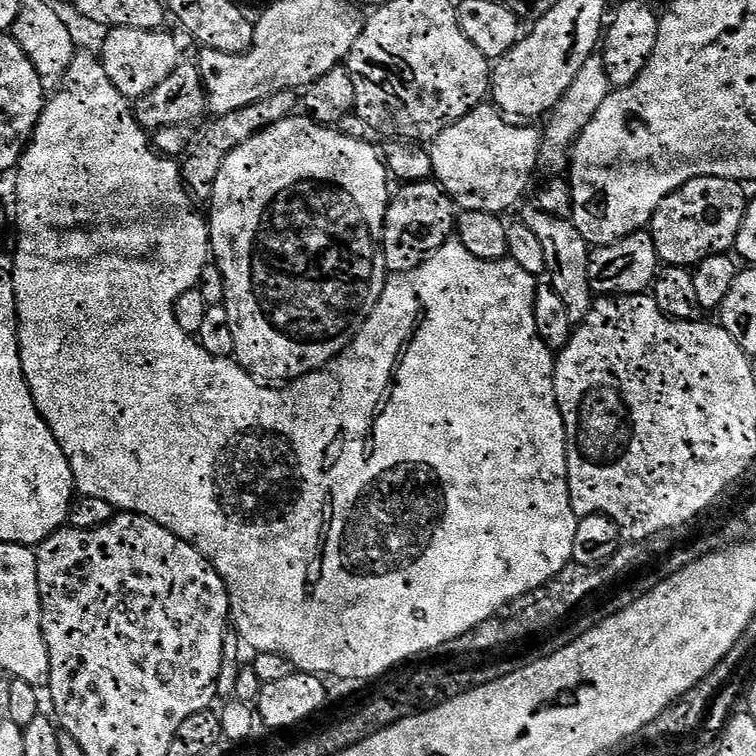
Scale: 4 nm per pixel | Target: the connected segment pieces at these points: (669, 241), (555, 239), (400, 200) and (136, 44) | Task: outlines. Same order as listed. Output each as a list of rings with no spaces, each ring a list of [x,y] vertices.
[[[703,176],[686,182],[660,203],[652,215],[650,231],[656,252],[665,265],[673,268],[691,269],[711,256],[723,256],[733,251],[738,230],[742,226],[744,211],[748,209],[749,197],[744,196],[745,185],[738,180],[727,180],[717,176]]]
[[[525,203],[524,216],[522,222],[538,237],[538,242],[542,242],[542,254],[546,254],[547,275],[552,276],[550,286],[562,298],[566,305],[566,310],[574,322],[584,319],[584,316],[593,306],[594,293],[588,281],[588,257],[590,255],[590,245],[578,234],[578,230],[573,226],[571,219],[554,217],[537,207],[535,203]]]
[[[412,182],[391,197],[384,219],[384,267],[389,273],[409,272],[427,260],[454,232],[454,201],[435,182]]]
[[[109,28],[105,45],[98,55],[109,82],[132,102],[166,82],[166,78],[170,78],[172,71],[182,62],[180,48],[168,30]]]

